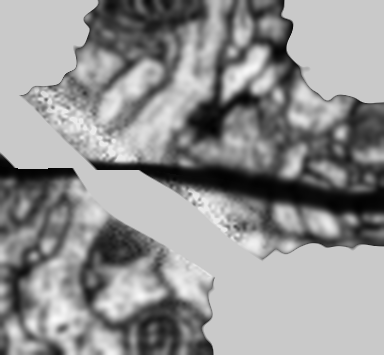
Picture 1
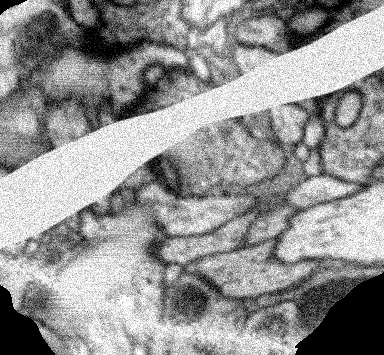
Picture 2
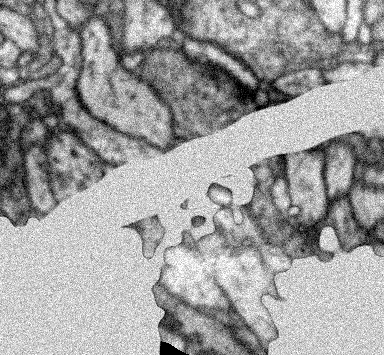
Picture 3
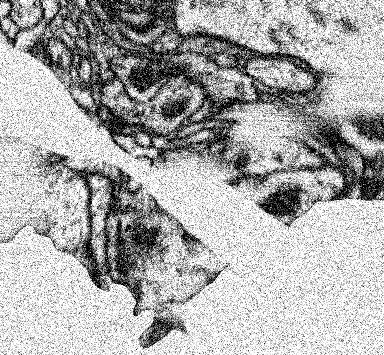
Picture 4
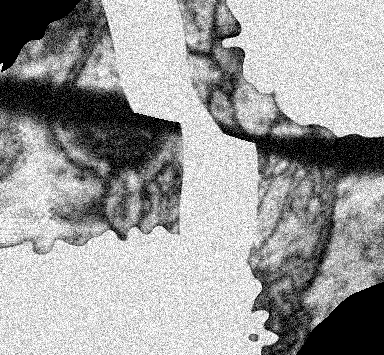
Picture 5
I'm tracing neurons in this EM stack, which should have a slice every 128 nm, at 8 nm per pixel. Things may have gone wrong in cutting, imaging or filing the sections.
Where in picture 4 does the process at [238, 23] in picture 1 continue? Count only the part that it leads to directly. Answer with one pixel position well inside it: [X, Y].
[225, 60]

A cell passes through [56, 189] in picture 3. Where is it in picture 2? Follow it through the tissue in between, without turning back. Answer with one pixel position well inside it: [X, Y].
[131, 280]

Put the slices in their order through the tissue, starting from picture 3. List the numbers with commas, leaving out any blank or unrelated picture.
3, 2, 1, 5, 4

